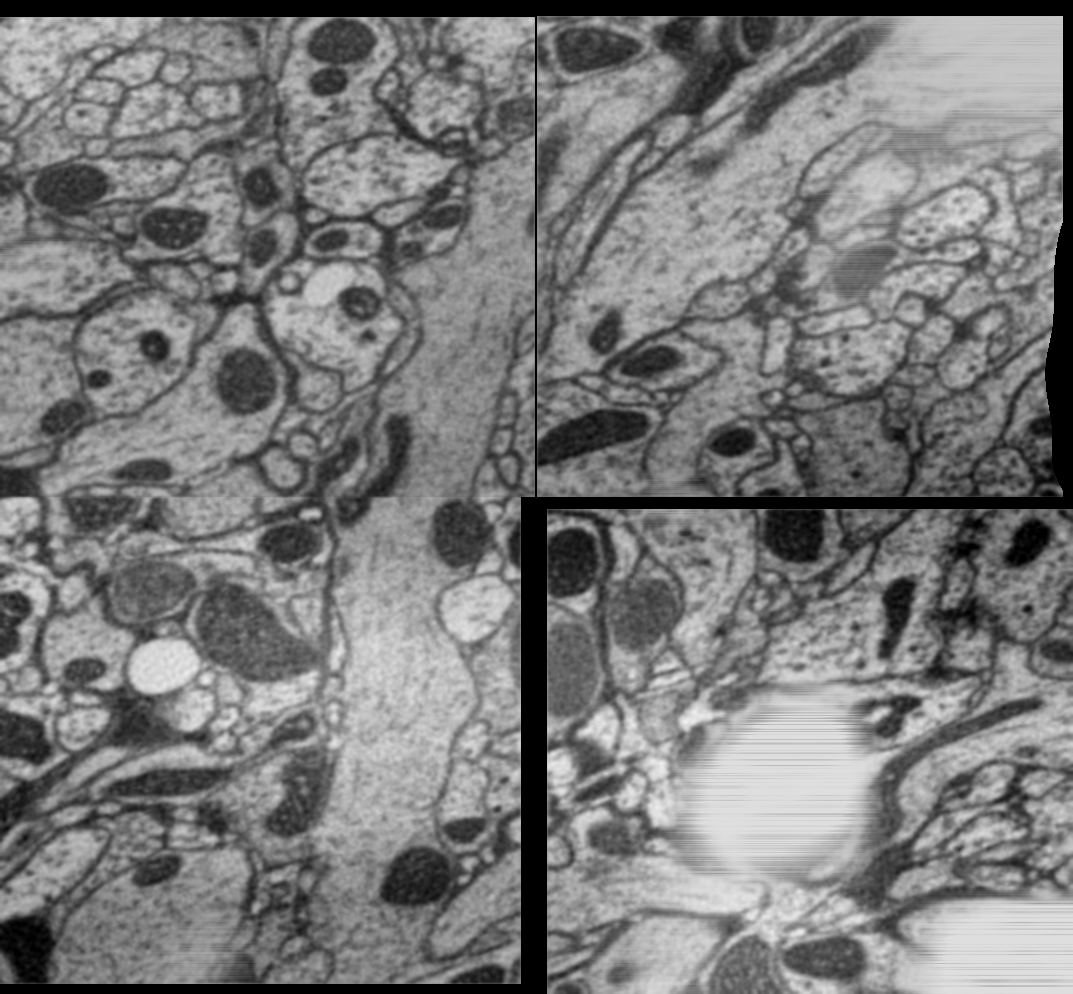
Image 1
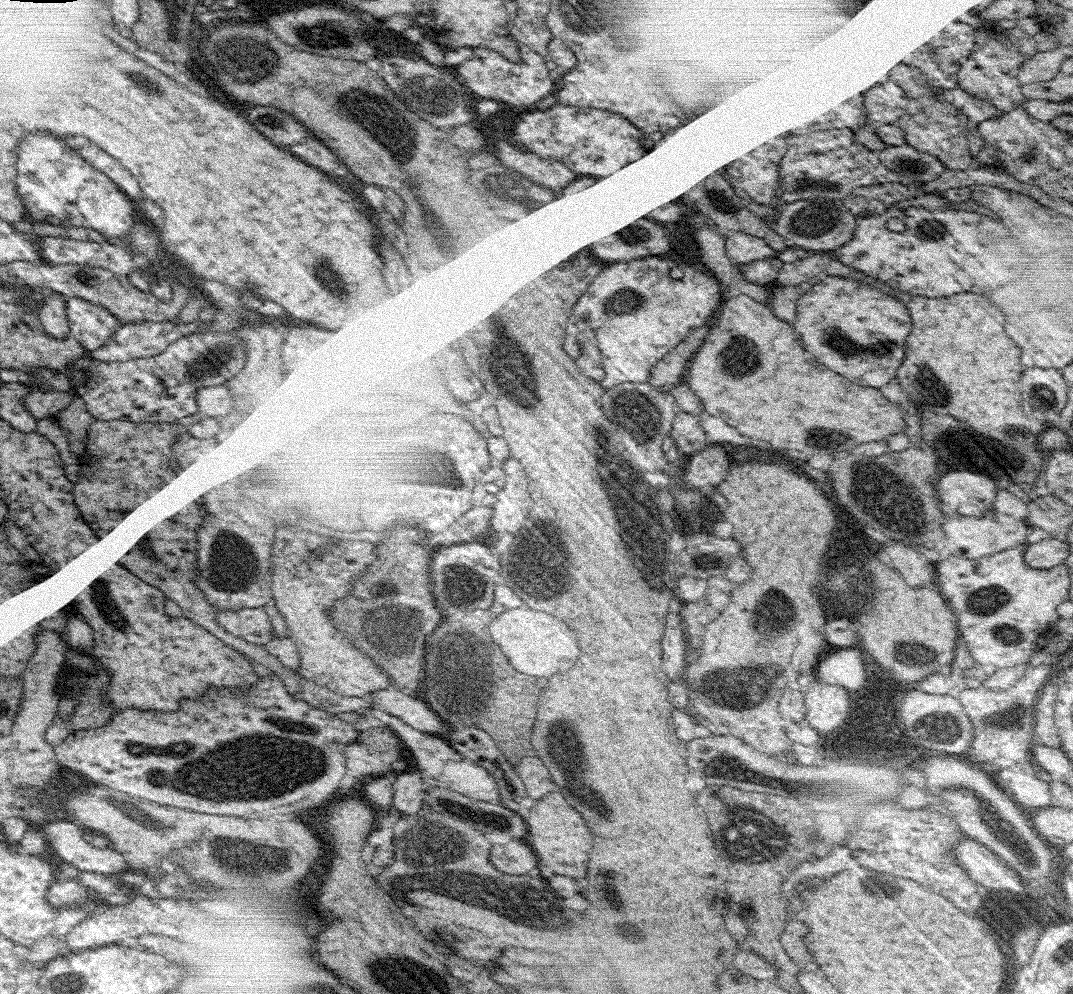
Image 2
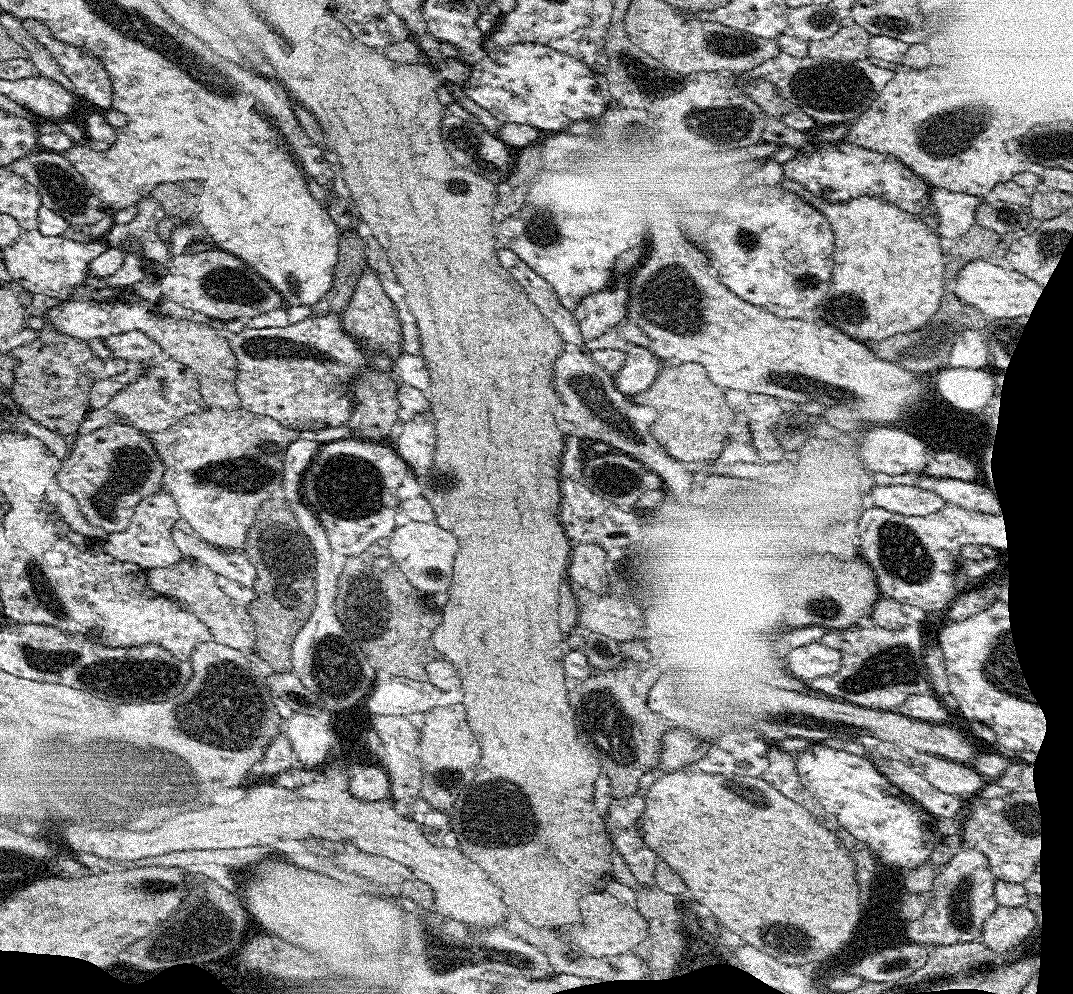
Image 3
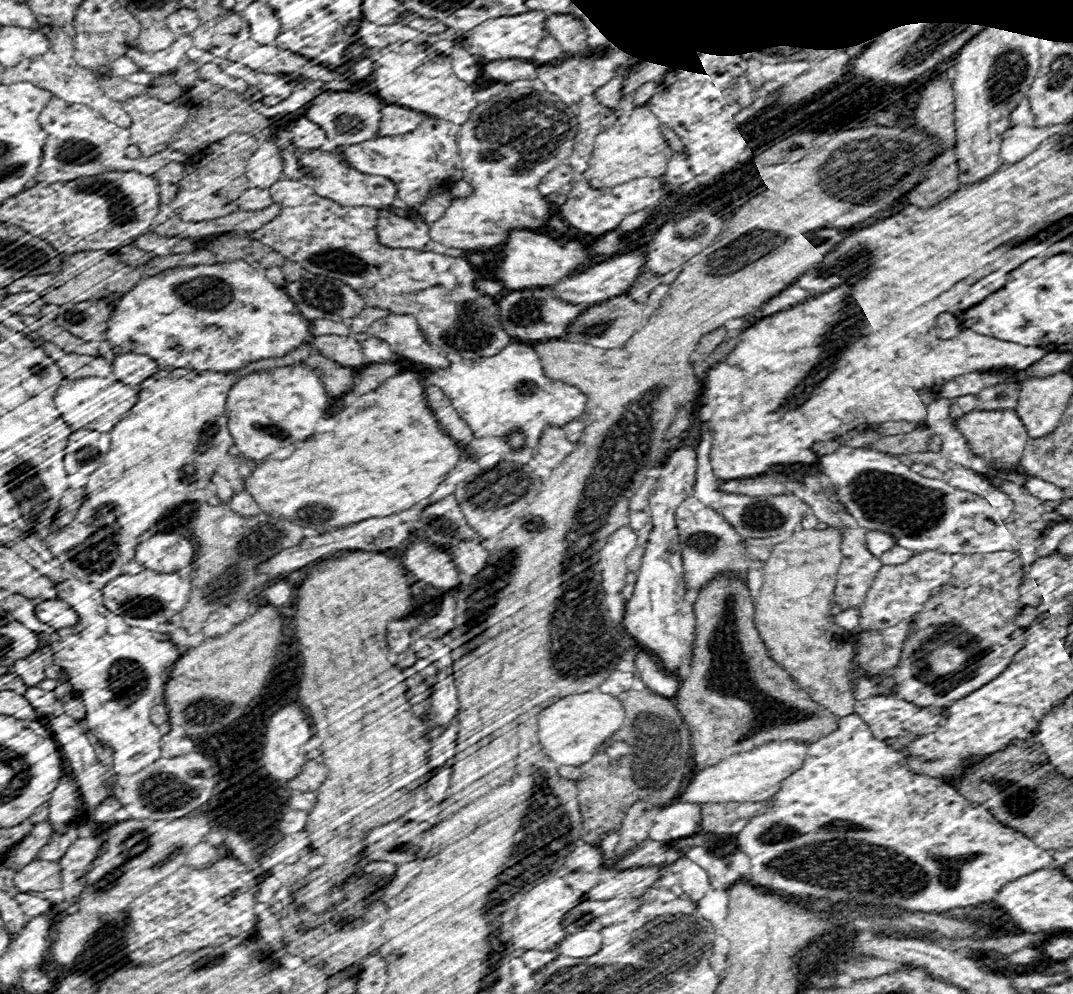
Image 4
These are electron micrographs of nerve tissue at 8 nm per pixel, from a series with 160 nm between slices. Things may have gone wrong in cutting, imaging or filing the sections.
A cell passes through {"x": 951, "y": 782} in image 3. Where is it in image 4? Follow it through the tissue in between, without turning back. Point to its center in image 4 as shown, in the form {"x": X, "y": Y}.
{"x": 39, "y": 877}

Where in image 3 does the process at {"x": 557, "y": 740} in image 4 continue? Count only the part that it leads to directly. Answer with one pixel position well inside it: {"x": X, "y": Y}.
{"x": 423, "y": 553}

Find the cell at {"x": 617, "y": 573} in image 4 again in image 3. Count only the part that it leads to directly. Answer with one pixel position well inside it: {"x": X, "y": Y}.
{"x": 415, "y": 446}

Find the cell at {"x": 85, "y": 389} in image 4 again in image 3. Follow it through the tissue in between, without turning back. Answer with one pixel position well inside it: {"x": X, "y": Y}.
{"x": 1002, "y": 294}

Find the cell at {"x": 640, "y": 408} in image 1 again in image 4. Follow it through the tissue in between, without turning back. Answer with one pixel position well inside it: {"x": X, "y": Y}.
{"x": 710, "y": 548}

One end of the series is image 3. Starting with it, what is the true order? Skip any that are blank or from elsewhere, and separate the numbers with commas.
3, 1, 2, 4

